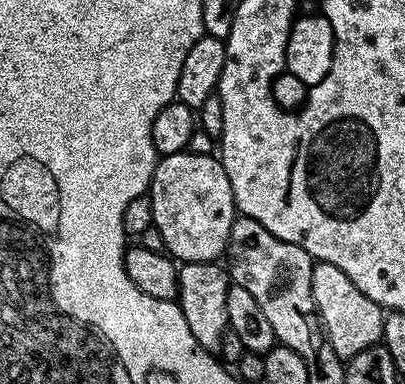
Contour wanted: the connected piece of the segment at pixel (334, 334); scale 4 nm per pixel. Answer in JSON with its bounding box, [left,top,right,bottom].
[312,262,383,362]

